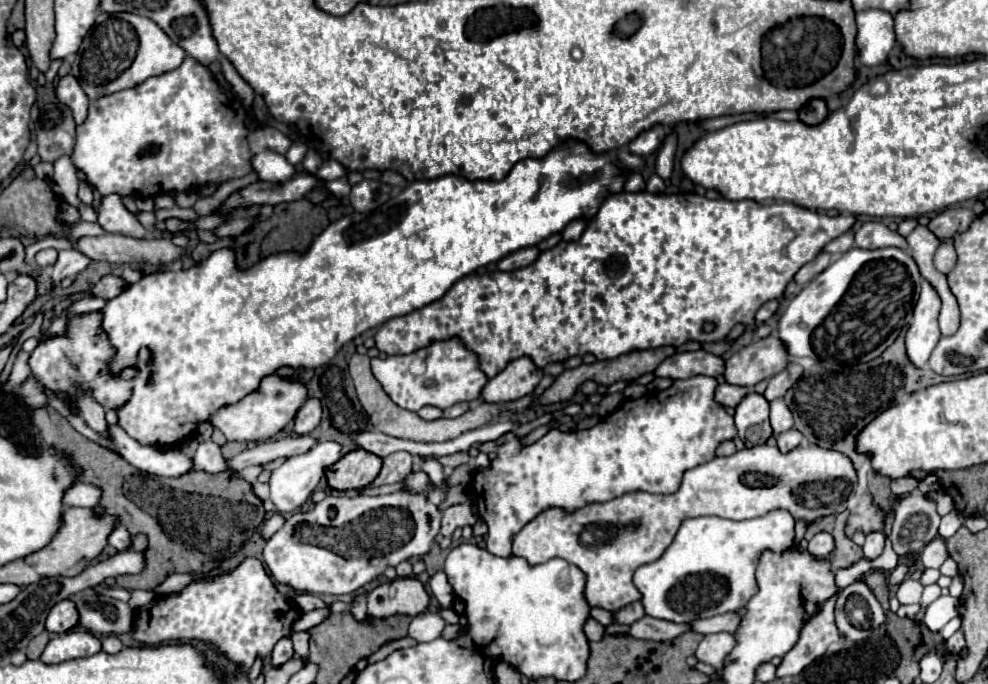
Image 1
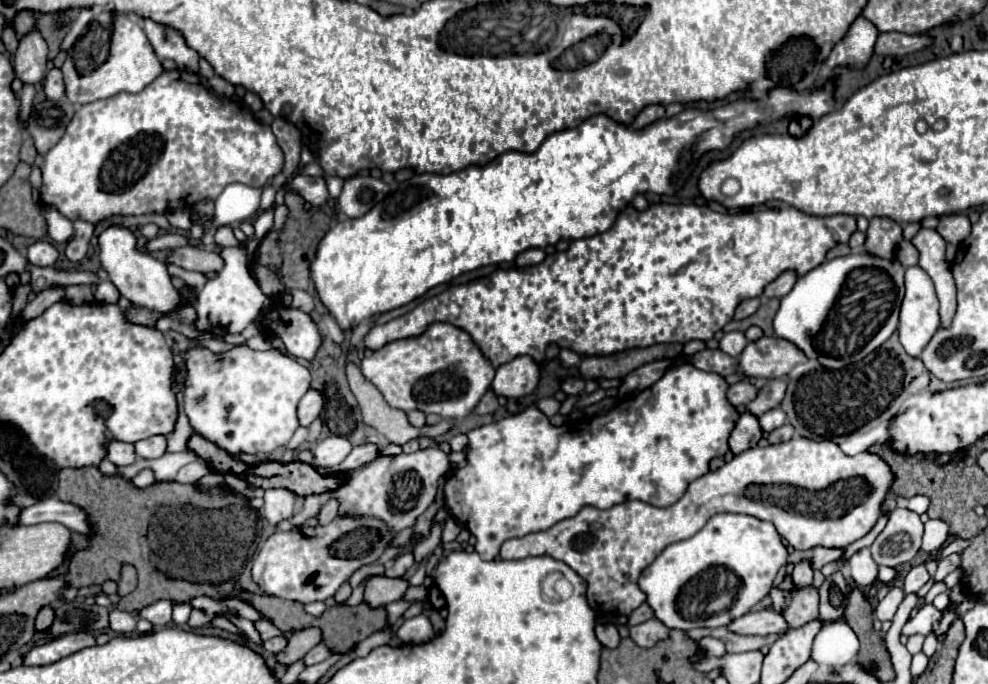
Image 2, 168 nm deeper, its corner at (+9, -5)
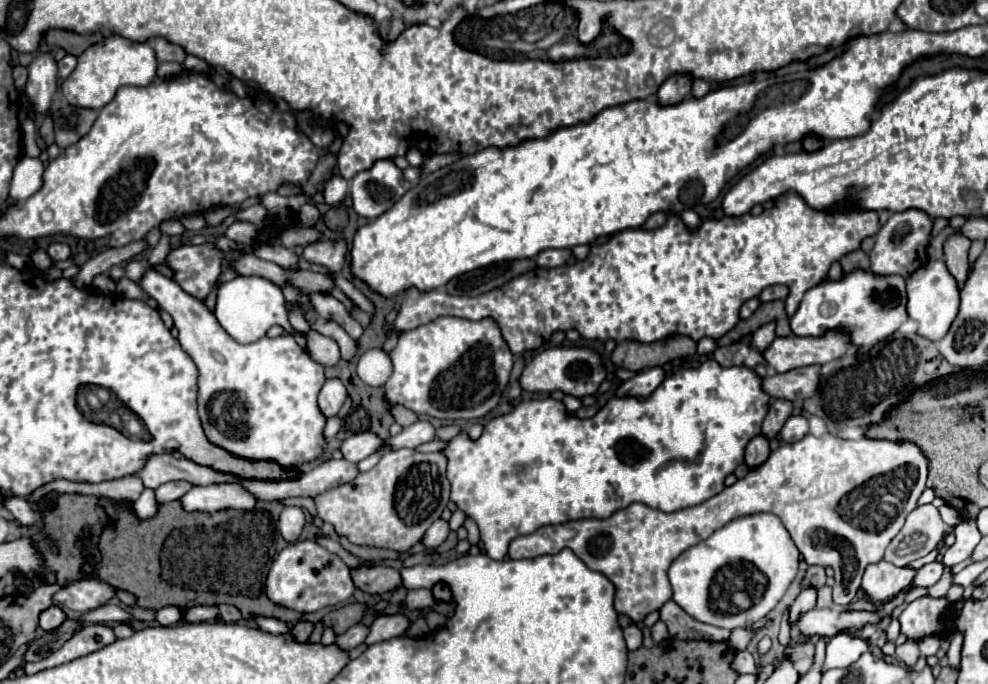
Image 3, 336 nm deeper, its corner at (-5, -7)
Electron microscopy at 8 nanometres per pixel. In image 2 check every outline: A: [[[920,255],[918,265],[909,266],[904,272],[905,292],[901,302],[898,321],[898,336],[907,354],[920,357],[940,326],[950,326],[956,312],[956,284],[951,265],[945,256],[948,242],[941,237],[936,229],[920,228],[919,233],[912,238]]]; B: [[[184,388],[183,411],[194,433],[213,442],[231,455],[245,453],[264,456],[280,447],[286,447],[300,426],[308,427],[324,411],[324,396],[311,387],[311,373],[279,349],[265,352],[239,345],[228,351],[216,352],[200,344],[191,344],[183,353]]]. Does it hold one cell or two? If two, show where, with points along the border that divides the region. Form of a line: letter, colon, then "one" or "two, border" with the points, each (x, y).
A: two, border (918, 264), (929, 276), (933, 284), (939, 305), (938, 313), (941, 325)
B: two, border (310, 386), (300, 397), (297, 404), (296, 411), (300, 425)

